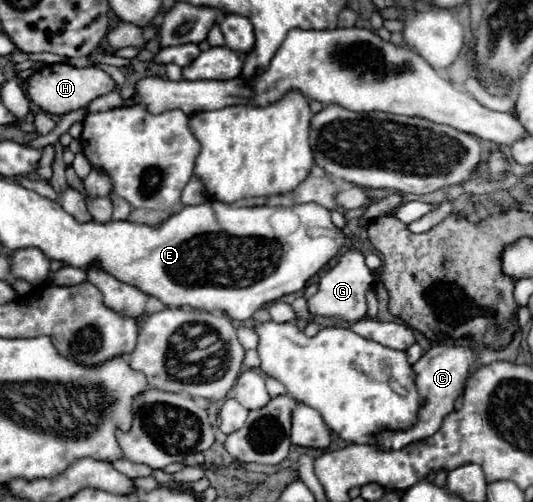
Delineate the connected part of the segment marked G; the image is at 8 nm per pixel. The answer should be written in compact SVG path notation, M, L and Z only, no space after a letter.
M359 250L345 252L339 262L321 276L319 292L309 298L309 310L315 316L327 316L341 322L357 322L367 316L367 290L373 286L375 274L365 266L365 256Z

